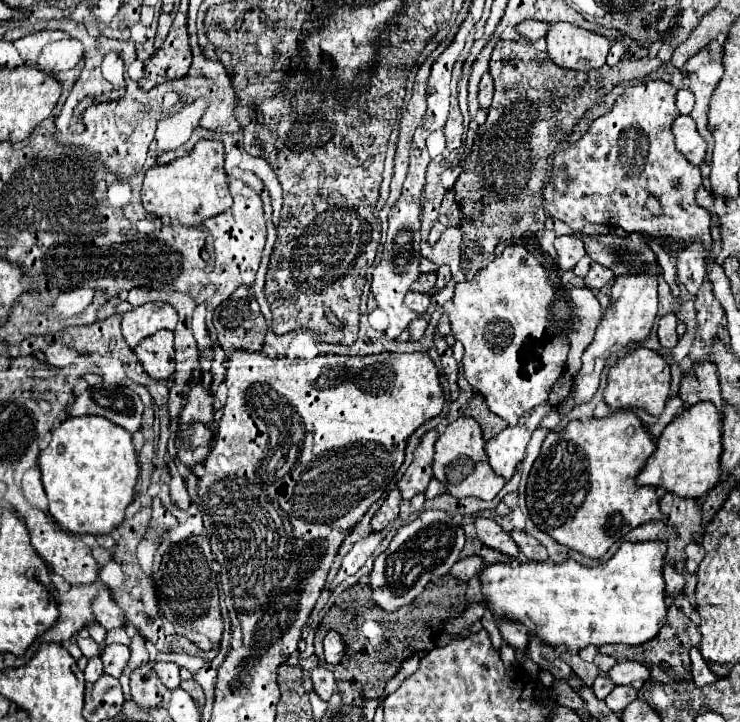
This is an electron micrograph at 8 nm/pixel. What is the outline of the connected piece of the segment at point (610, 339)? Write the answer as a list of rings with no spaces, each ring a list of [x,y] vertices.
[[[638,272],[638,274],[624,274],[614,280],[612,290],[610,290],[610,304],[596,328],[594,342],[586,348],[582,356],[582,370],[574,378],[574,390],[570,392],[570,398],[576,404],[592,400],[594,392],[598,390],[600,372],[606,364],[606,358],[612,352],[628,350],[632,344],[642,342],[650,334],[656,312],[658,312],[658,274]]]

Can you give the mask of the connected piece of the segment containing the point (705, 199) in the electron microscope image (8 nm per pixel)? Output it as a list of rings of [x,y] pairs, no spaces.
[[[698,186],[696,202],[698,202],[698,206],[706,208],[708,212],[714,212],[714,196],[712,196],[710,192],[706,192],[706,190],[704,190],[704,186]]]

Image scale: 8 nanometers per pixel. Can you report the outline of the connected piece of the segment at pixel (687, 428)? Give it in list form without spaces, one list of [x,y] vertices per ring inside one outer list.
[[[698,402],[676,416],[656,442],[656,450],[638,474],[640,486],[656,486],[686,498],[704,498],[720,480],[722,414],[712,402]]]

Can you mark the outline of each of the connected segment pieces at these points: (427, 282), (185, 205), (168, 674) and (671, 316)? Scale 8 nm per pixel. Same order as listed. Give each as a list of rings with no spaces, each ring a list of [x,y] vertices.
[[[420,274],[420,278],[412,284],[412,290],[414,292],[424,292],[424,294],[430,294],[432,288],[436,284],[436,274]]]
[[[200,140],[186,156],[148,168],[142,184],[142,204],[146,212],[158,218],[170,216],[170,220],[184,226],[198,226],[228,210],[232,206],[232,196],[224,172],[224,144],[218,140]]]
[[[162,662],[162,664],[156,664],[154,668],[156,668],[156,672],[160,674],[160,680],[162,680],[170,690],[180,688],[182,678],[180,678],[180,666],[178,666],[178,664],[166,664],[166,662]]]
[[[668,312],[660,318],[658,322],[658,340],[662,344],[662,348],[672,350],[678,344],[678,336],[676,336],[676,314]]]

